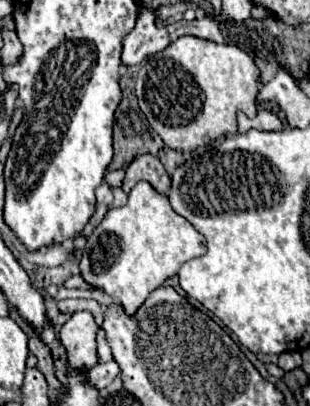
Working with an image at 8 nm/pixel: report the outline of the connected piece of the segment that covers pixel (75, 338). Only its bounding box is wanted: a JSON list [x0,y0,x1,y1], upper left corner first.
[59,312,97,368]

